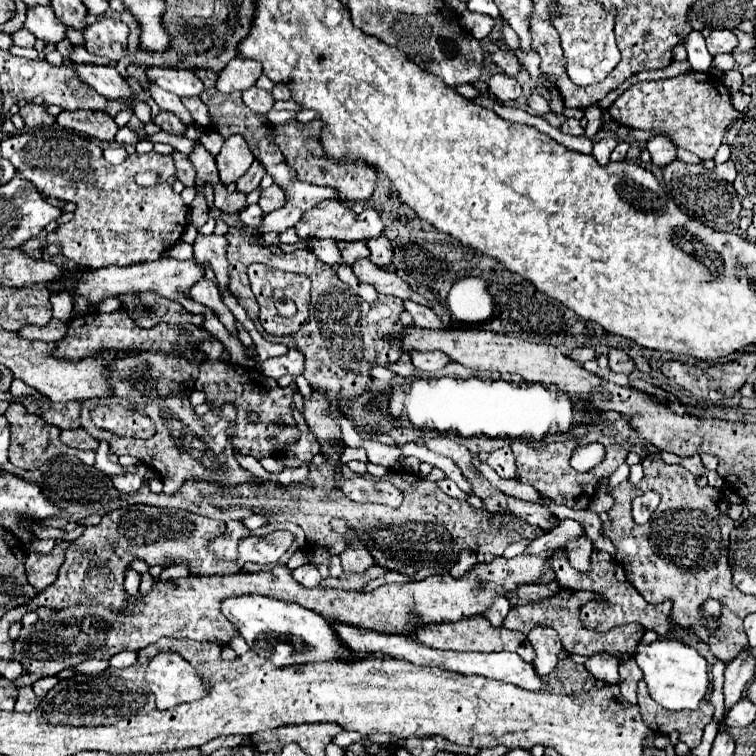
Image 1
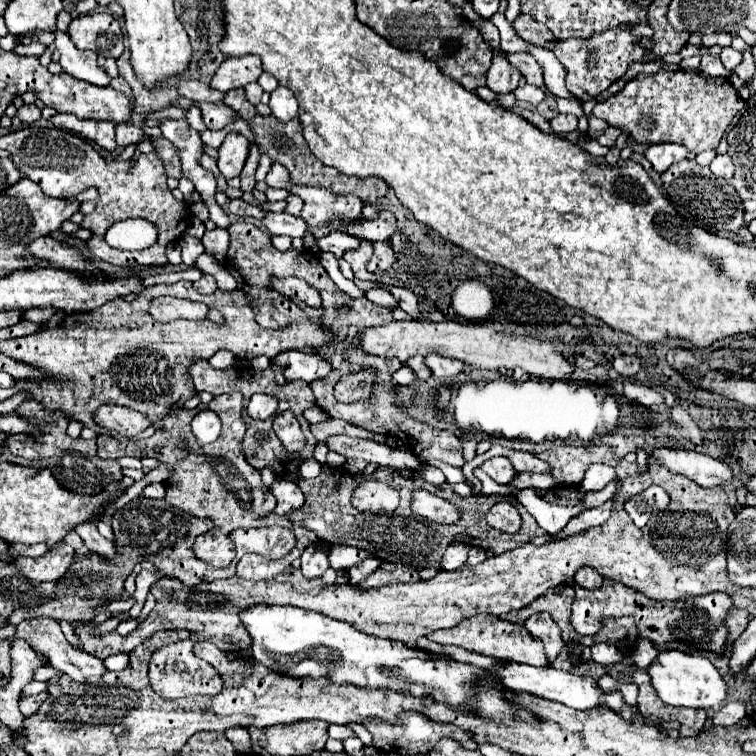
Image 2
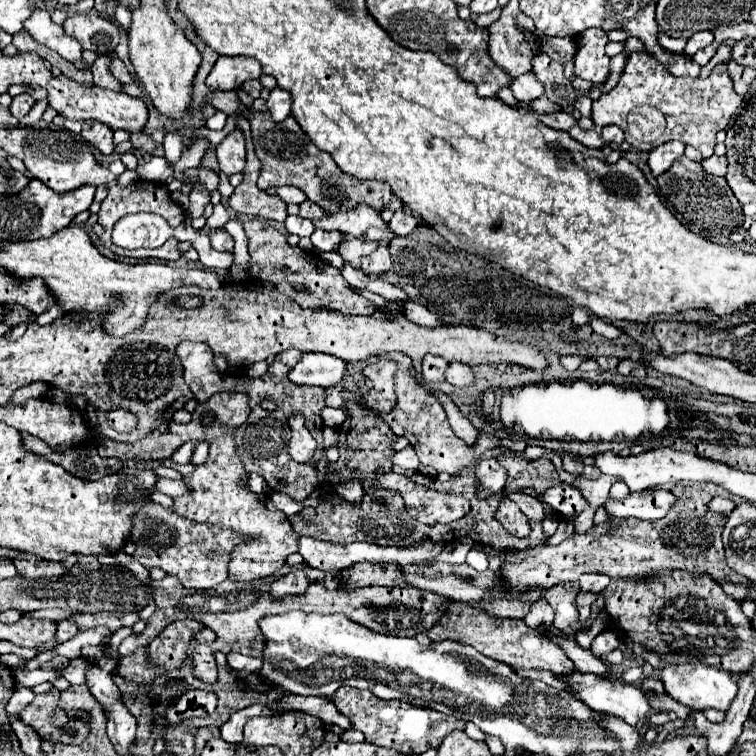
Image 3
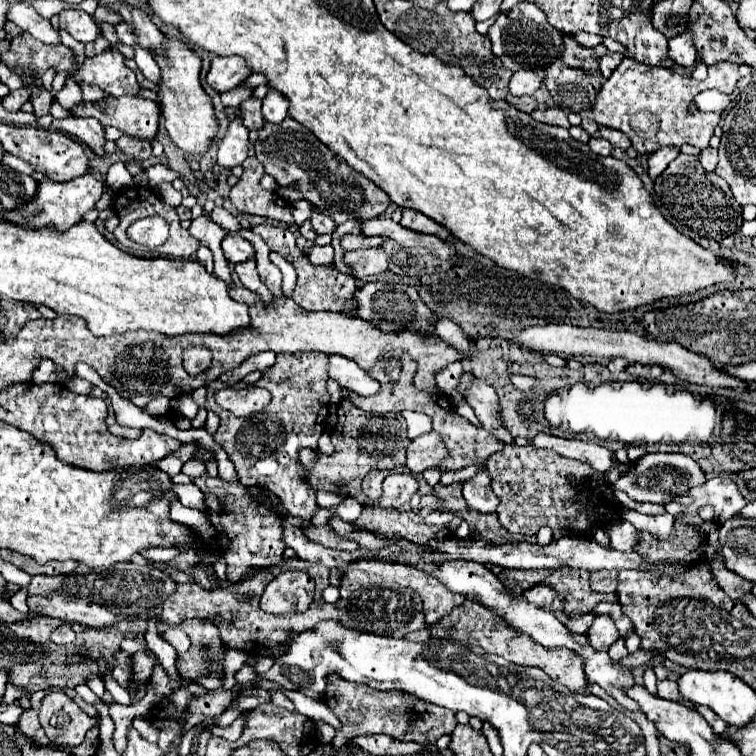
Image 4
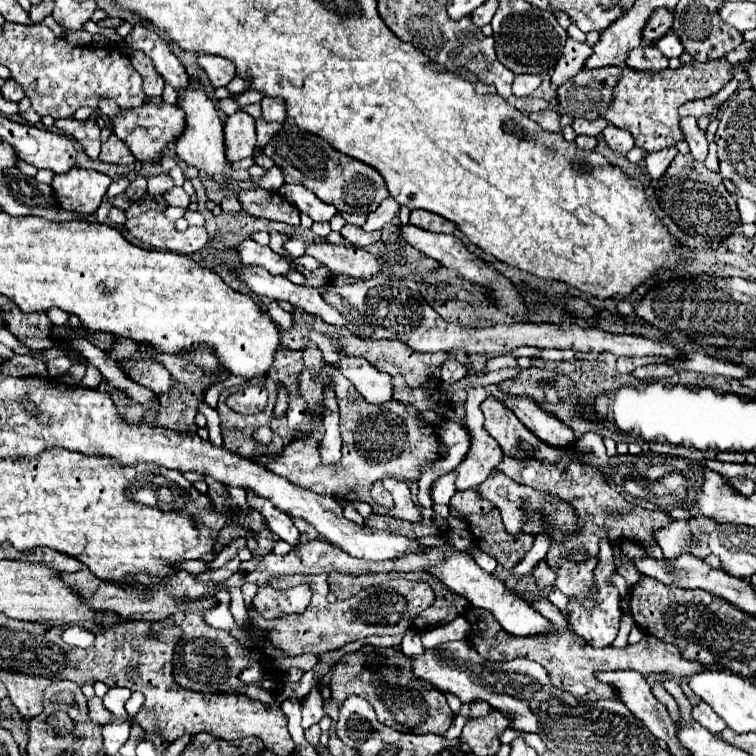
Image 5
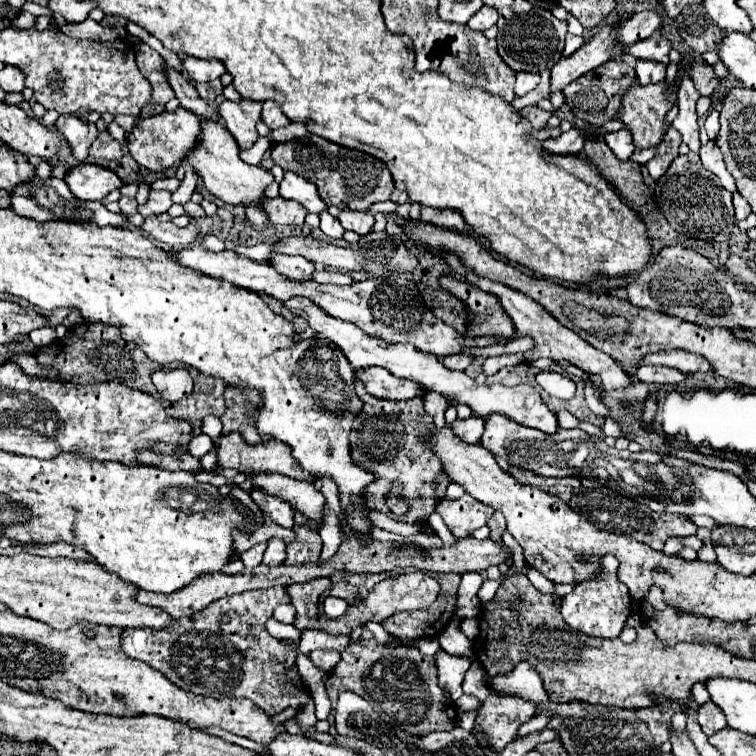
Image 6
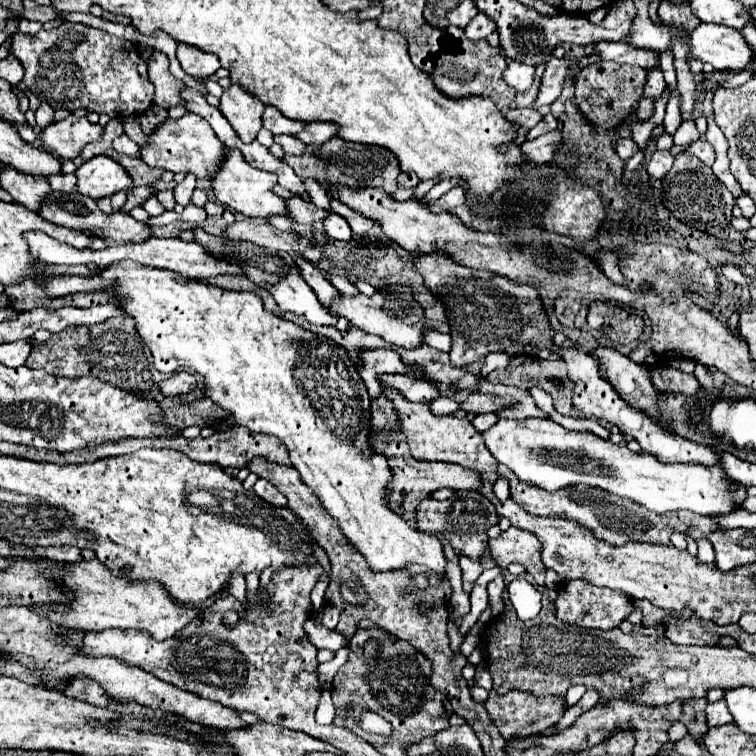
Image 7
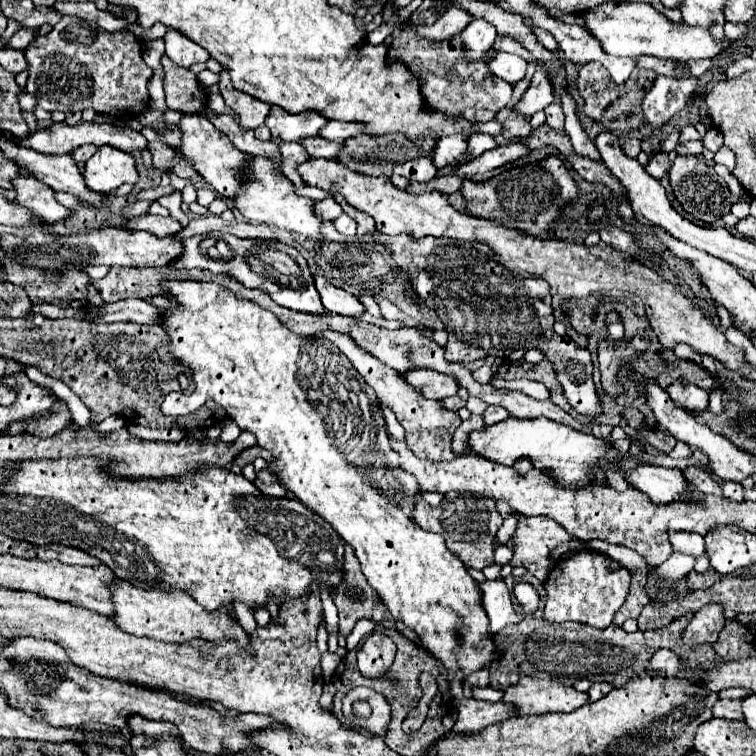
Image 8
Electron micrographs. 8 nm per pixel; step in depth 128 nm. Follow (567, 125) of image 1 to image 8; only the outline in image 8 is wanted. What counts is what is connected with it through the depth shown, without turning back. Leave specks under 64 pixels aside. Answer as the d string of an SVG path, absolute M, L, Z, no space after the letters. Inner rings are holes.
M504 108L504 110L500 110L498 116L496 116L496 120L502 122L502 126L504 126L504 138L528 136L530 130L532 130L530 120L528 120L524 114L520 114L520 112L512 110L512 108Z

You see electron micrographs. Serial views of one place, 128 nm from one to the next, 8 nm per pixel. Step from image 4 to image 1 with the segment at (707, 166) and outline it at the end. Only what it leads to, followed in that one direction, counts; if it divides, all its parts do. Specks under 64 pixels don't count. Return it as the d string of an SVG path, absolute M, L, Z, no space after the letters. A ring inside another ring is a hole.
M732 160L716 166L714 172L716 172L720 178L724 178L726 182L734 182L734 178L736 178L736 168L734 168L734 162L732 162Z

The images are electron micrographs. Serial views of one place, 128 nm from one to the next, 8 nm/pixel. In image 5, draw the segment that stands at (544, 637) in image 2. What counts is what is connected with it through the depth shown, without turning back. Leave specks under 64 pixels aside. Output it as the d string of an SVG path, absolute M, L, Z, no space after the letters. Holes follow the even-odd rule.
M546 560L538 562L538 566L534 566L534 572L532 572L532 574L534 574L534 578L536 578L538 588L542 588L542 590L552 588L552 584L554 584L554 580L556 580L556 574L554 574L554 570L548 566Z

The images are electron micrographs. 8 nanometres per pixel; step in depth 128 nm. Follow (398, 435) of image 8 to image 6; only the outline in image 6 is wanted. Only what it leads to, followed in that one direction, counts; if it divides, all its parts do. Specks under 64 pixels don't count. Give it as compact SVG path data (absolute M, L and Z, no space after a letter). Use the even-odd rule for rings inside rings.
M292 298L284 306L290 308L290 310L304 312L306 318L308 318L310 328L314 332L322 334L334 346L338 346L344 352L344 356L350 362L350 366L356 368L356 370L362 370L362 366L382 366L382 368L390 370L394 376L418 382L426 390L440 392L442 396L454 396L454 402L468 404L476 416L484 418L484 416L488 416L492 412L498 412L498 414L506 414L508 418L516 420L518 424L542 430L544 434L554 434L558 430L556 414L546 408L546 404L542 402L538 390L534 386L530 386L530 384L518 384L518 386L512 386L512 388L506 388L502 384L492 384L492 386L476 384L464 372L448 370L438 360L438 356L420 352L420 350L416 350L416 346L410 346L410 344L386 344L382 340L370 338L368 334L362 334L356 326L350 326L350 324L342 322L342 320L336 320L336 318L330 318L330 316L322 314L322 310L318 310L316 306L310 306L310 302L306 302L304 298Z

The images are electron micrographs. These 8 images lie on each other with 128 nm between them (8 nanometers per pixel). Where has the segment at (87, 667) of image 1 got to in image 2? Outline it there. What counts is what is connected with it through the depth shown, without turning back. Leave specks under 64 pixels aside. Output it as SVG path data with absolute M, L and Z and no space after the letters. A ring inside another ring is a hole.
M38 616L38 618L30 618L30 620L24 620L18 624L18 630L16 630L16 636L14 638L24 638L36 654L40 656L46 656L50 666L54 666L56 670L68 674L72 680L76 682L86 682L86 684L92 684L92 682L98 682L102 678L102 674L106 672L104 668L104 662L98 660L96 656L92 654L86 654L86 652L80 652L76 648L72 648L68 644L68 640L64 638L62 630L60 630L60 624L58 620L54 618L48 618L48 616Z

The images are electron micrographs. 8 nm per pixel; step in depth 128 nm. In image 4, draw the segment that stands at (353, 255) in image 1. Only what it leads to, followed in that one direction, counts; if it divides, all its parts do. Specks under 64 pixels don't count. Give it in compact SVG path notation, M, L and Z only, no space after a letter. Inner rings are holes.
M312 212L310 220L312 220L312 226L314 226L316 234L332 234L332 232L336 230L336 224L334 224L334 220L332 220L330 216L324 216L324 214L320 214L320 212Z

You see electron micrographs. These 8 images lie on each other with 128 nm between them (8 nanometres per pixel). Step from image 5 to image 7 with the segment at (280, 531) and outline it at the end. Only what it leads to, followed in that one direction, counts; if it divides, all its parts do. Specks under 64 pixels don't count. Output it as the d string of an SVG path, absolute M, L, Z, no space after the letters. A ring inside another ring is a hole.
M262 478L254 484L254 494L256 496L260 496L264 502L268 502L268 504L272 504L272 506L286 506L286 498L274 488L274 486L270 486L270 482L262 482Z

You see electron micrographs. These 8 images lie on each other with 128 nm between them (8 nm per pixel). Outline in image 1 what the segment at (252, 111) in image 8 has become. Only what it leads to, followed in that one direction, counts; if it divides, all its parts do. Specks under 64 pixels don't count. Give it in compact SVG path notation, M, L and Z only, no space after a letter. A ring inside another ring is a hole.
M240 134L226 138L220 154L216 156L216 166L222 184L224 186L234 184L242 174L246 174L252 162L254 162L254 154L250 152L246 140Z

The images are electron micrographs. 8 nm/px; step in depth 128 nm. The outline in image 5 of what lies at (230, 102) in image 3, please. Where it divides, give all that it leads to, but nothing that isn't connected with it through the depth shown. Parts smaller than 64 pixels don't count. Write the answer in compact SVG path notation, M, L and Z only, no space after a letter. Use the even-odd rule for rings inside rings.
M256 118L256 134L258 134L258 142L256 148L262 148L278 130L282 128L282 124L274 124L274 122L266 122L262 118Z

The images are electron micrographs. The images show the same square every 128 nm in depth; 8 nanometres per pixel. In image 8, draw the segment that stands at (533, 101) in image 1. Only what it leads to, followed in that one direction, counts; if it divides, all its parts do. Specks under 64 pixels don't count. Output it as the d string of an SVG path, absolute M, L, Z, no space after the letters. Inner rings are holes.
M496 52L496 58L494 62L490 62L490 68L492 72L506 80L506 82L520 82L524 76L526 76L526 60L522 60L520 56L514 56L514 54L506 54L506 52Z

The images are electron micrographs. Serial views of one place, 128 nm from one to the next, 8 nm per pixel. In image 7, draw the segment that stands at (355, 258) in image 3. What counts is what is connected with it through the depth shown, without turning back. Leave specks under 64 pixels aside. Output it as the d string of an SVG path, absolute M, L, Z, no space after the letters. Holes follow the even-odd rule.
M332 199L332 210L336 214L340 214L348 222L348 226L352 228L352 232L356 232L356 234L364 234L364 232L368 232L374 226L374 222L370 218L362 216L360 212L356 212L352 208L346 208L340 200Z

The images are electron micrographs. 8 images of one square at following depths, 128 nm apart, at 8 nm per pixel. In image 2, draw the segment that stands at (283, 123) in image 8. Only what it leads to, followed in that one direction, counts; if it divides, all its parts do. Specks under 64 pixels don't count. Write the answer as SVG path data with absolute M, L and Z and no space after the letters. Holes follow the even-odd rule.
M278 86L272 96L270 96L270 108L272 108L272 114L280 120L280 122L288 122L298 116L298 104L296 104L296 98L294 94L284 88L284 86Z

